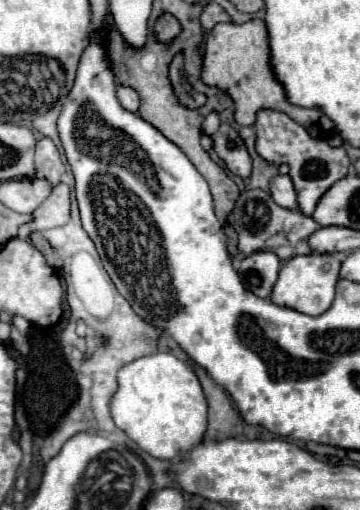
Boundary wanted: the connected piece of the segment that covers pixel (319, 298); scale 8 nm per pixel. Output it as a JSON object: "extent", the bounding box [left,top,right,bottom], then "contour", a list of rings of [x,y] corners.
{"extent":[271,253,341,317],"contour":[[[309,253],[309,255],[291,257],[279,271],[279,279],[273,287],[271,301],[275,305],[291,307],[295,311],[313,317],[325,313],[335,297],[335,285],[339,281],[339,265],[341,261],[337,259],[337,255],[329,255],[329,253]]]}

